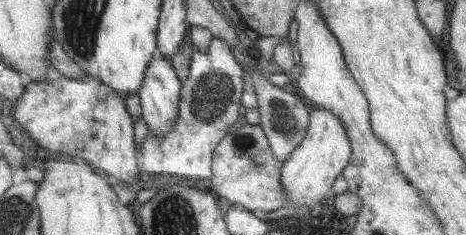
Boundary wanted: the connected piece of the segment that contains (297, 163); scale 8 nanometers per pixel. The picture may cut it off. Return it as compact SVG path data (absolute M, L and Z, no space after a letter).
M313 108L311 112L311 126L305 136L305 142L293 152L291 160L283 166L283 186L289 194L289 204L293 206L309 206L311 210L321 204L323 200L333 198L333 182L345 174L353 158L353 146L351 136L347 132L347 126L343 124L343 118L331 110L319 110Z

